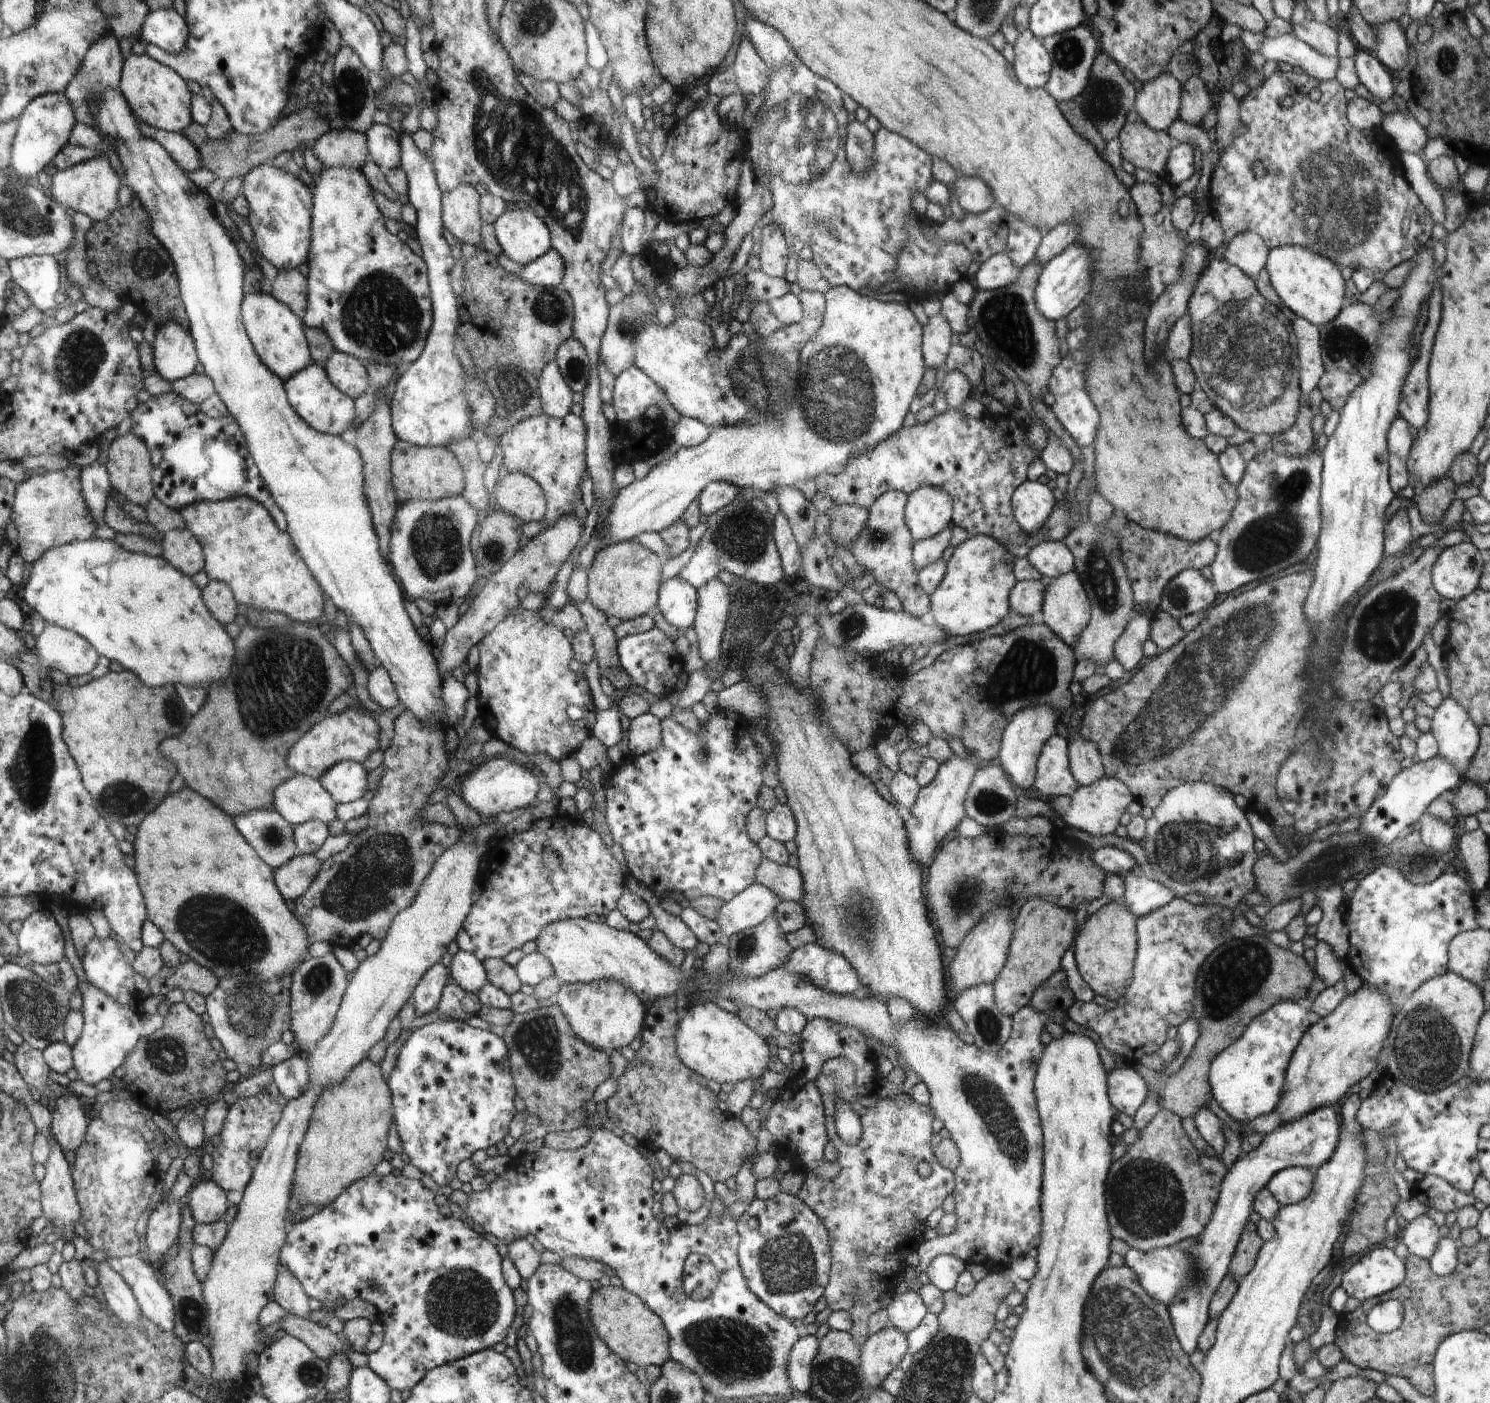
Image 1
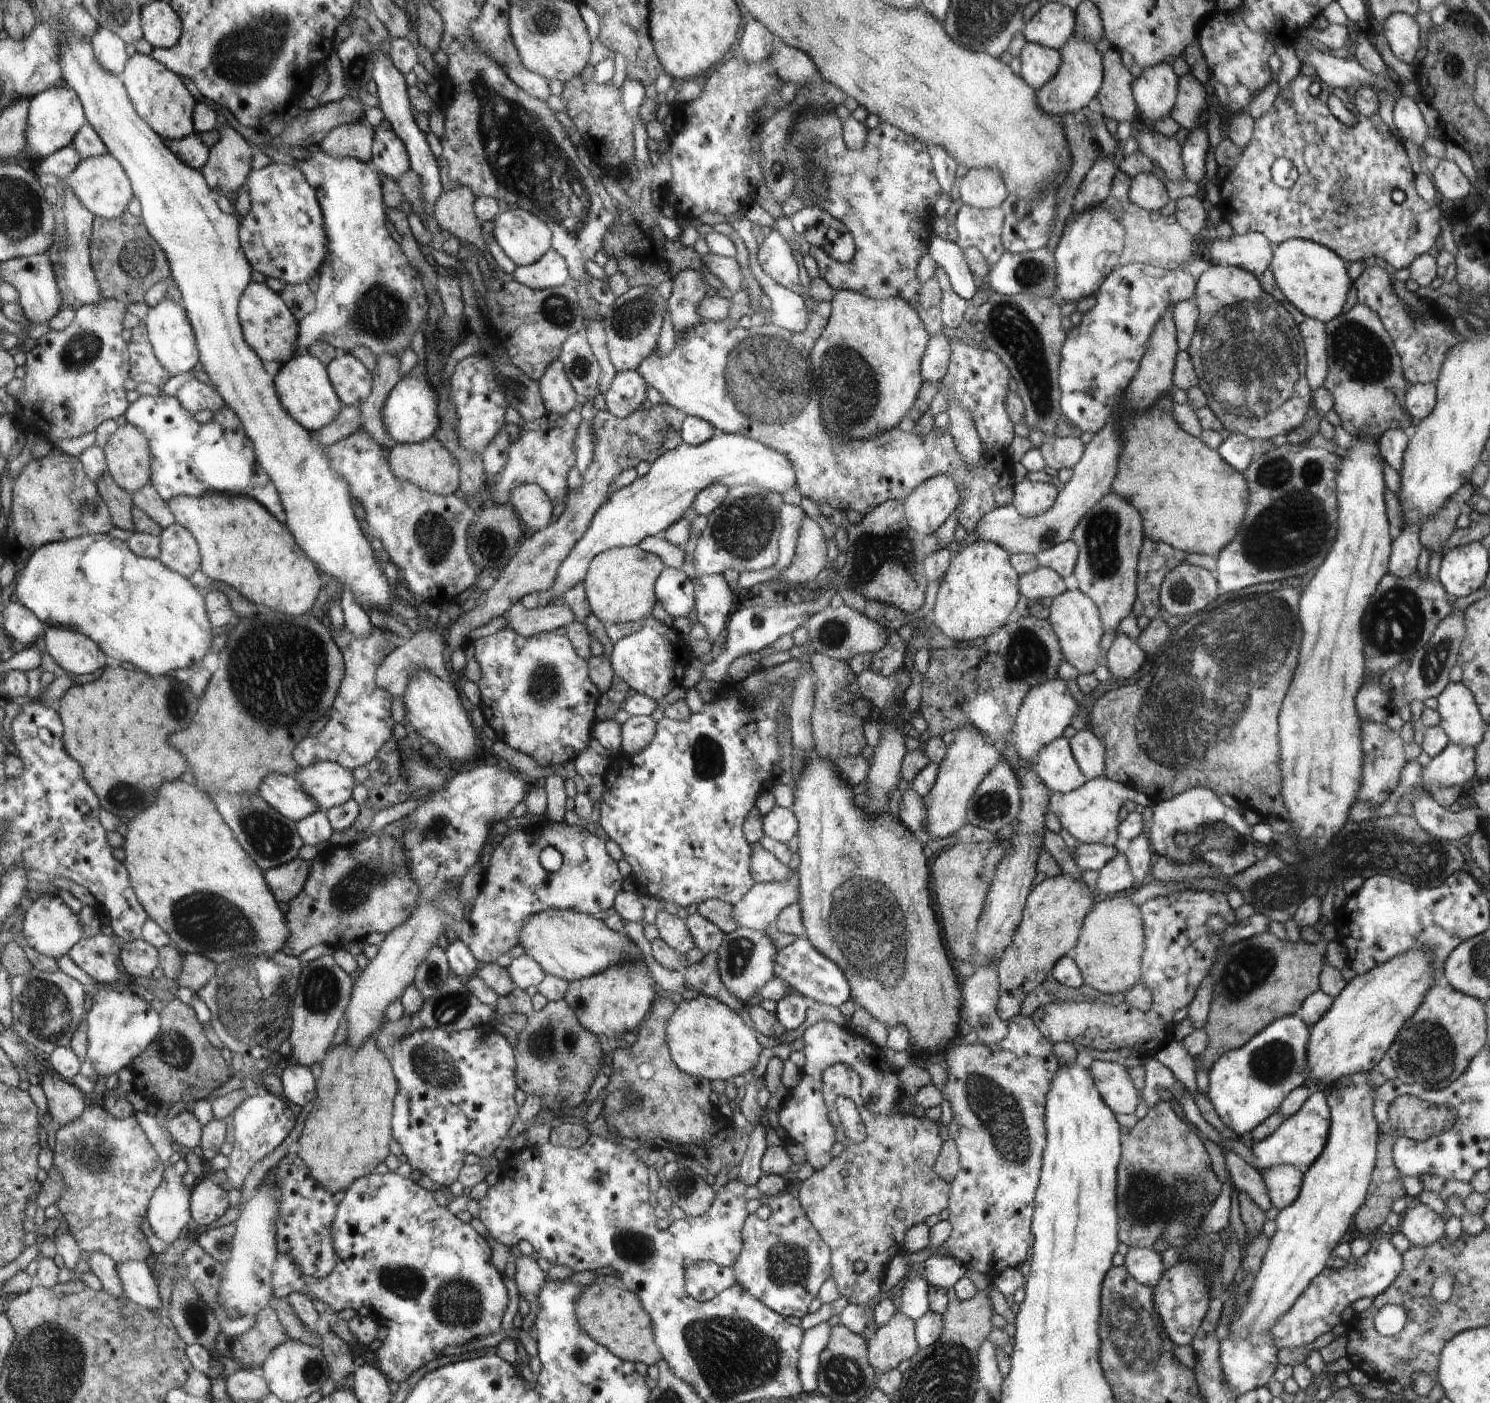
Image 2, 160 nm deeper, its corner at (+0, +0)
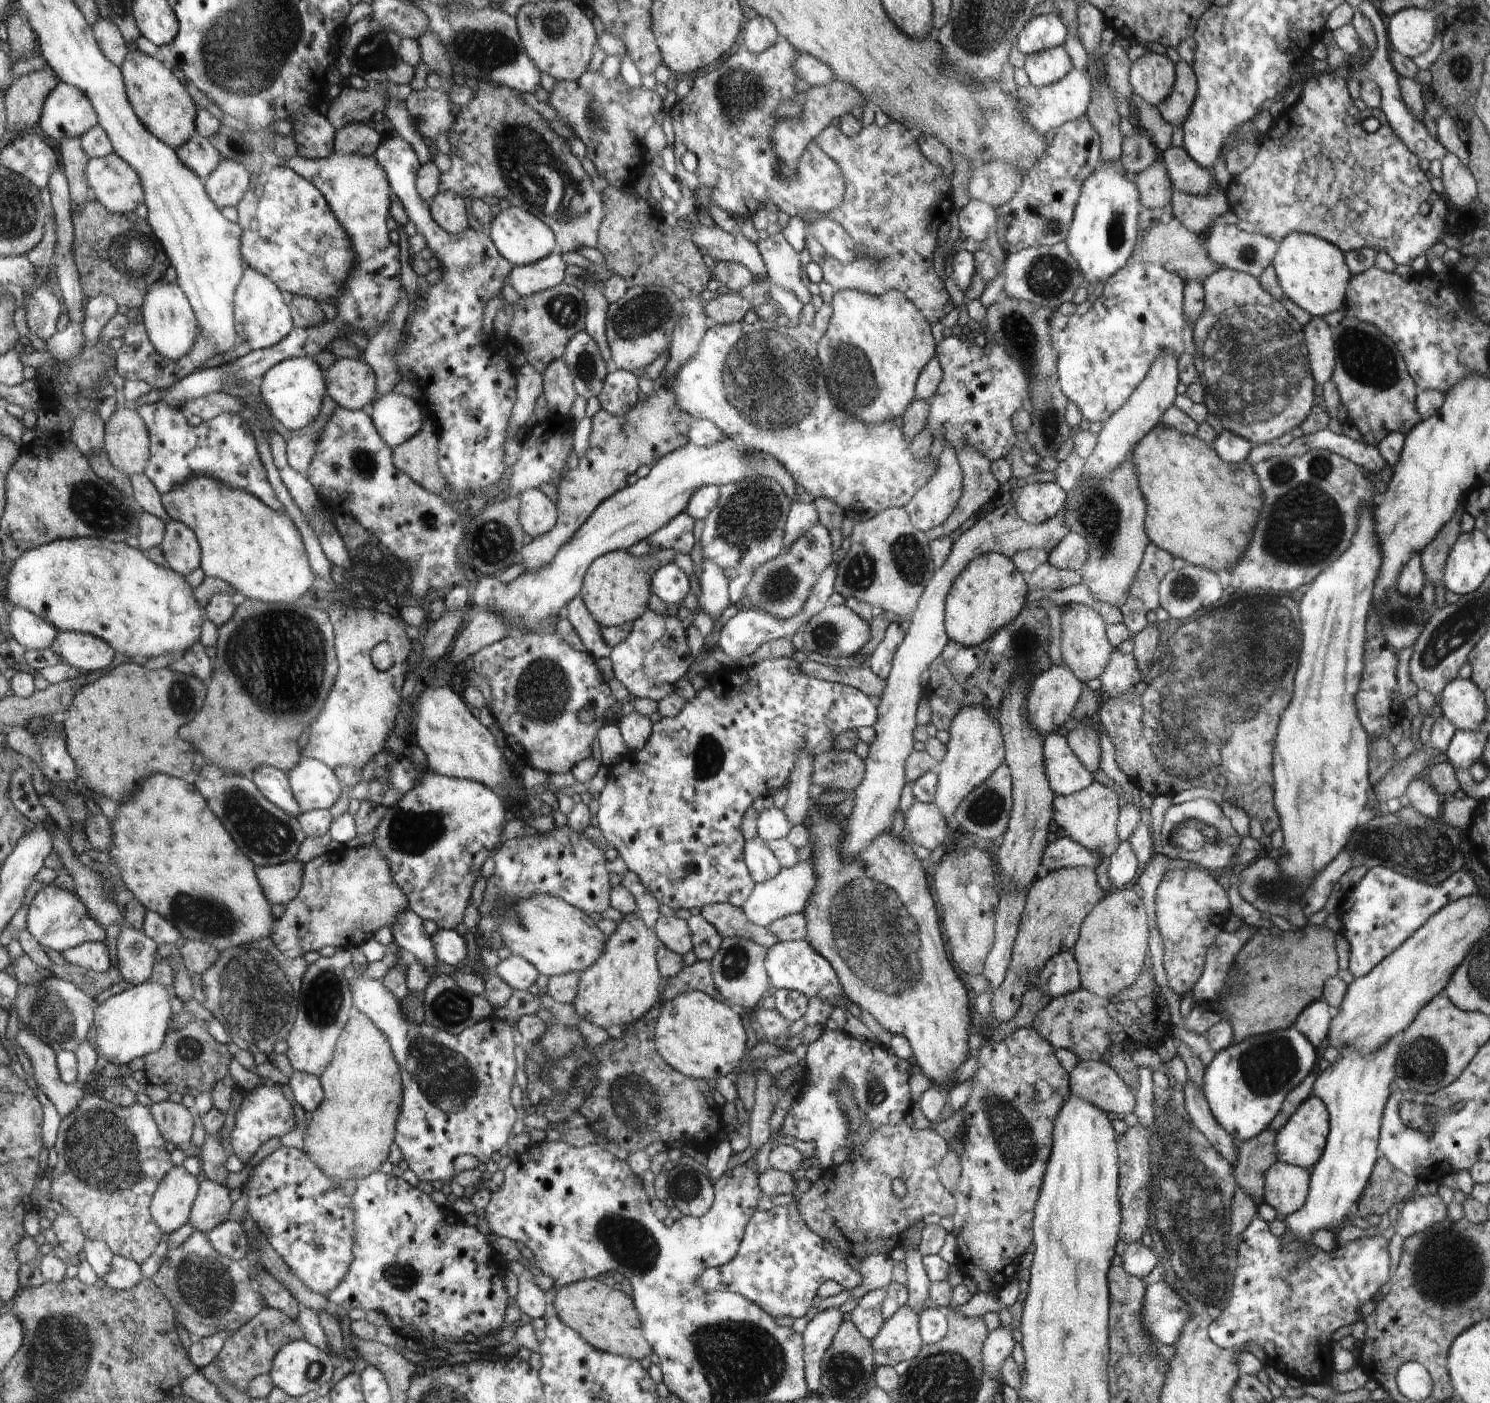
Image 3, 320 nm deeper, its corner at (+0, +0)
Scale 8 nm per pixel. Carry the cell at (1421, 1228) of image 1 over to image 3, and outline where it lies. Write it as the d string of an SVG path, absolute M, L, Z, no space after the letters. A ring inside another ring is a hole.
M1428 1193L1404 1202L1399 1208L1397 1219L1392 1223L1396 1234L1408 1238L1426 1230L1447 1217L1447 1204L1439 1195Z

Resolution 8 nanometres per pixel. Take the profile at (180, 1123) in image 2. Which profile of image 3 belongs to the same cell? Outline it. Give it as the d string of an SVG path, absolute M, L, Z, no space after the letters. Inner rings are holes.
M168 1099L153 1103L151 1109L167 1141L173 1142L177 1148L187 1147L196 1142L192 1108Z

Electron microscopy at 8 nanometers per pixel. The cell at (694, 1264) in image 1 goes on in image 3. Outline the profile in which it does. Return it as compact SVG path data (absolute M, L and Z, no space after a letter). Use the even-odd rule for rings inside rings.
M795 1200L789 1205L774 1205L770 1210L756 1210L746 1225L736 1256L725 1265L710 1267L702 1274L698 1284L710 1292L732 1291L741 1294L765 1309L774 1318L777 1316L798 1318L810 1310L812 1300L823 1282L833 1280L850 1290L863 1281L863 1276L860 1274L856 1280L856 1274L852 1272L852 1267L846 1264L844 1254L840 1256L834 1254L836 1252L826 1250L826 1242L805 1223Z

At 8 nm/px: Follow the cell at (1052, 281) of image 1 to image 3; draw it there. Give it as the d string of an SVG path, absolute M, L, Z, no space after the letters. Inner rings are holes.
M1120 160L1104 161L1102 168L1098 168L1098 172L1085 181L1086 188L1081 188L1082 200L1077 200L1078 216L1073 216L1069 234L1064 241L1079 266L1080 279L1089 284L1109 279L1130 258L1138 236L1141 192L1136 174L1124 169Z

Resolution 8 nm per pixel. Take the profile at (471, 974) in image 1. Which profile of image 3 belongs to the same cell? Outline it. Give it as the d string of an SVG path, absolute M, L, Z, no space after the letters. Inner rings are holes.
M438 929L430 938L440 962L456 966L466 958L467 946L458 930Z

